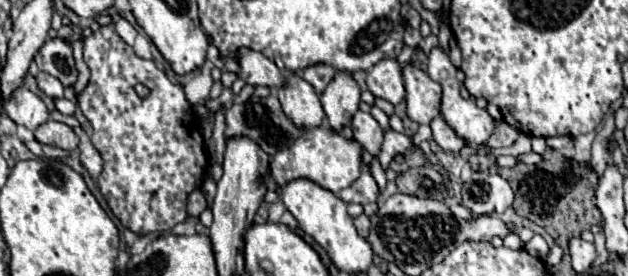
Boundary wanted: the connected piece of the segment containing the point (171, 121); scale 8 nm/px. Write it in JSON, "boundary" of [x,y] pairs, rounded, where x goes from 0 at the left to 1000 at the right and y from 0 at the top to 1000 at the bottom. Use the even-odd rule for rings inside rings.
{"boundary":[[[178,87],[162,94],[137,138],[134,225],[140,232],[146,275],[143,304],[124,341],[124,377],[150,464],[146,522],[159,551],[166,587],[156,674],[182,783],[188,783],[191,804],[217,848],[258,841],[283,804],[293,804],[299,783],[296,717],[309,681],[318,674],[331,580],[325,565],[325,507],[318,493],[312,413],[293,355],[290,312],[274,304],[258,254],[248,254],[248,232],[242,217],[220,210],[213,181],[201,167],[201,152],[182,116]],[[220,297],[239,319],[239,348],[232,362],[223,362],[213,333],[213,312]]]}

